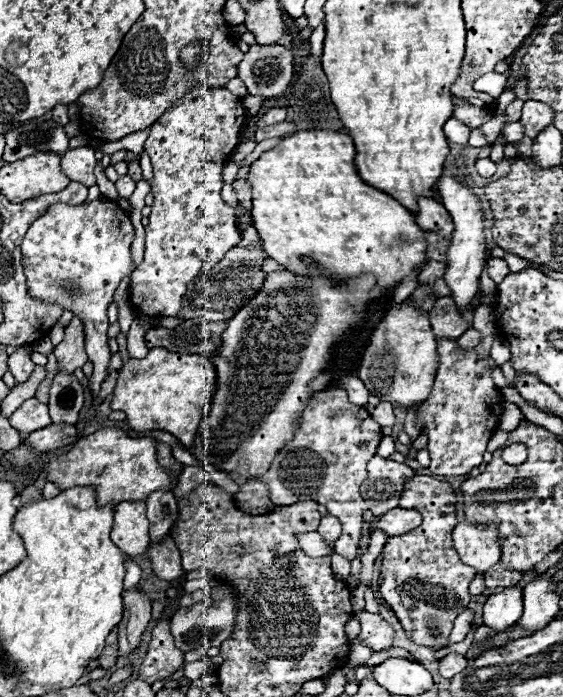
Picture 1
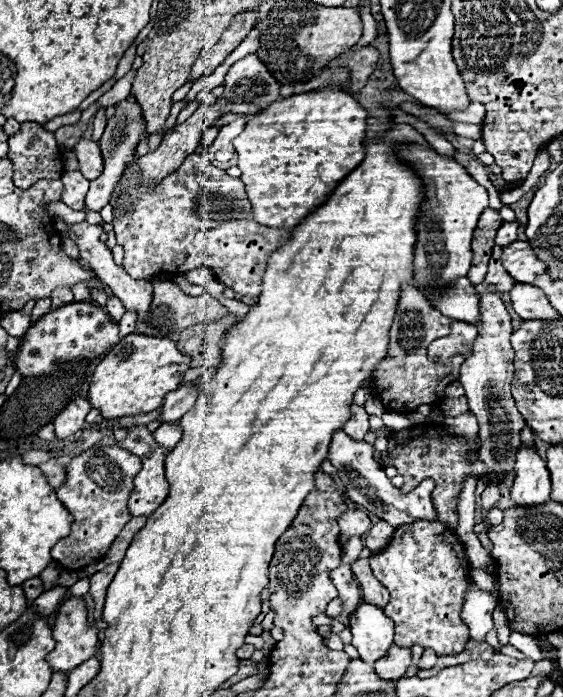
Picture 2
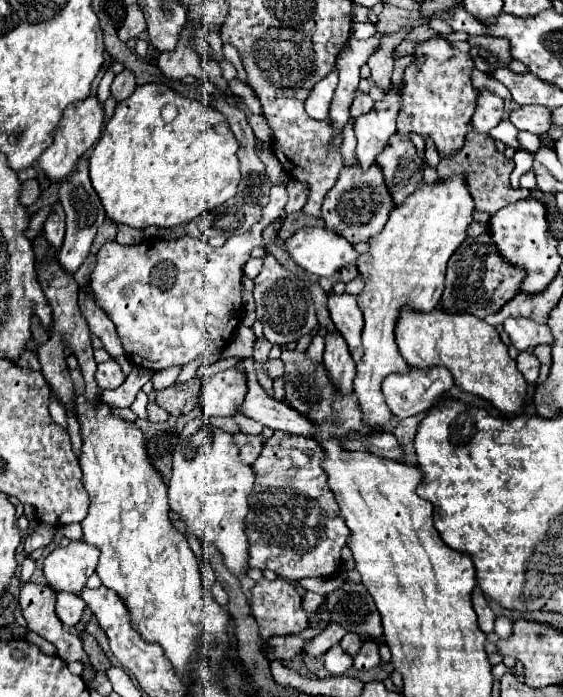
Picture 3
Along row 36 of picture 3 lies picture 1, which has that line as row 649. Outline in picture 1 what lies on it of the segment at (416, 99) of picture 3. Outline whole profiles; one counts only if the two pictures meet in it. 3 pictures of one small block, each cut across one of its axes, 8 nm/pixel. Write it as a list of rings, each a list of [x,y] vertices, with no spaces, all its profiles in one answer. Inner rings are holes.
[[[422,474],[406,480],[400,496],[400,506],[404,510],[418,510],[424,522],[410,534],[388,538],[380,552],[380,594],[384,602],[394,610],[414,644],[434,650],[448,646],[454,618],[466,610],[472,596],[468,586],[476,576],[476,570],[470,570],[470,566],[460,562],[452,544],[452,530],[458,524],[456,504],[458,496],[448,482],[440,482]]]

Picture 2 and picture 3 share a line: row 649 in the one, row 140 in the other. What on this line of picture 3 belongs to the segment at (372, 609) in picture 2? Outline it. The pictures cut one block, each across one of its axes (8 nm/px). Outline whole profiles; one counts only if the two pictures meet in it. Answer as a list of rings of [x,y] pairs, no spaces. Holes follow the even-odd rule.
[[[392,88],[386,90],[386,98],[376,102],[374,108],[354,120],[354,134],[358,140],[356,160],[358,166],[366,172],[376,156],[388,146],[388,140],[396,132],[396,114],[398,114],[398,92]]]

